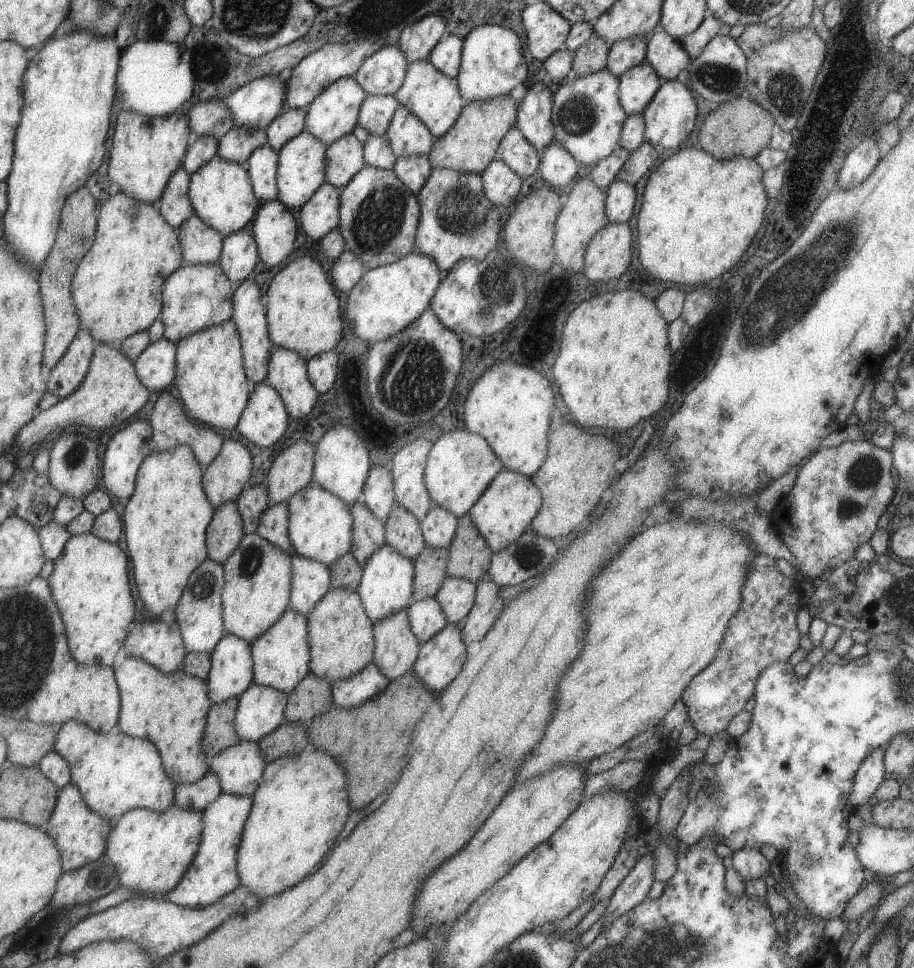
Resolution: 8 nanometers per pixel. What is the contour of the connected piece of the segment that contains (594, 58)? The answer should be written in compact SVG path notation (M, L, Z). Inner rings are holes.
M595 32L573 53L573 76L584 76L607 68L609 44Z

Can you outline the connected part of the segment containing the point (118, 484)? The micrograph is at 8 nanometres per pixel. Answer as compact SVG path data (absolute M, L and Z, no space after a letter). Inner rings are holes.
M134 420L109 440L102 464L102 480L106 490L121 502L128 500L135 489L135 480L142 461L154 451L153 428L148 420Z

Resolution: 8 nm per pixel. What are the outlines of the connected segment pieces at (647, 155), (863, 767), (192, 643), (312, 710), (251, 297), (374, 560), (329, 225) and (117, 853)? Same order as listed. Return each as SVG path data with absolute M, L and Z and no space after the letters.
M644 141L630 158L620 167L617 178L635 185L646 172L652 170L660 150L648 141Z
M885 747L875 748L862 762L853 778L850 800L854 808L874 796L878 785L885 778Z
M208 558L188 577L181 600L175 609L177 623L188 651L210 654L226 634L223 621L222 593L225 570L222 563Z
M308 673L287 696L285 718L307 725L317 714L333 705L331 685L326 679Z
M253 277L243 280L233 294L234 312L231 319L236 323L241 338L245 373L252 384L267 382L270 348L273 346L268 330L264 298L260 292L260 286Z
M384 543L363 566L361 584L357 588L363 605L373 624L380 619L390 616L393 612L408 608L413 602L413 582L415 564L412 559L394 550L393 546Z
M325 181L310 197L310 200L300 207L300 228L302 228L310 238L318 240L318 238L322 238L332 229L339 226L340 195L340 188L332 186L328 181Z
M172 805L165 811L133 808L113 826L105 856L117 870L121 886L162 897L182 880L198 852L203 833L203 811Z

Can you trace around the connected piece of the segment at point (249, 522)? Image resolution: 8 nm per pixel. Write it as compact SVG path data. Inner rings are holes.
M262 483L249 485L235 503L242 515L245 532L253 533L257 529L260 515L270 503L269 492Z

